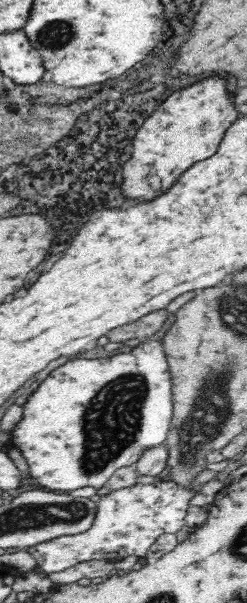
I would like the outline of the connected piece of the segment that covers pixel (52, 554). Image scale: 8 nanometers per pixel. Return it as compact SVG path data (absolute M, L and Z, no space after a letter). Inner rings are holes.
M170 480L166 482L135 483L131 487L111 490L96 502L93 523L87 531L77 535L63 535L51 541L36 543L26 547L42 571L48 574L66 570L82 561L119 561L129 555L145 557L151 545L163 533L175 534L185 525L185 514L189 501L201 493L202 486L181 486Z

